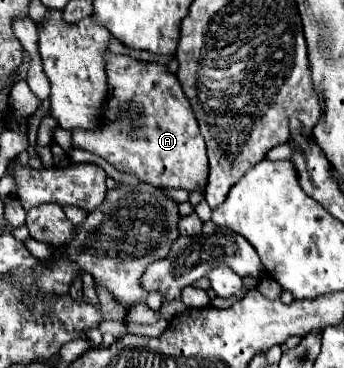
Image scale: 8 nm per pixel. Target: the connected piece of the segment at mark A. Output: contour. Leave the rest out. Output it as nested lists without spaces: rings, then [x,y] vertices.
[[[107,53],[107,79],[109,79],[109,95],[107,95],[107,109],[105,121],[99,131],[75,131],[73,145],[77,149],[85,149],[91,153],[101,155],[107,159],[115,169],[133,173],[141,181],[153,187],[173,187],[185,191],[197,191],[207,185],[209,163],[205,153],[205,141],[199,133],[197,119],[185,99],[181,83],[177,77],[167,71],[165,65],[159,63],[143,63],[125,55]]]

